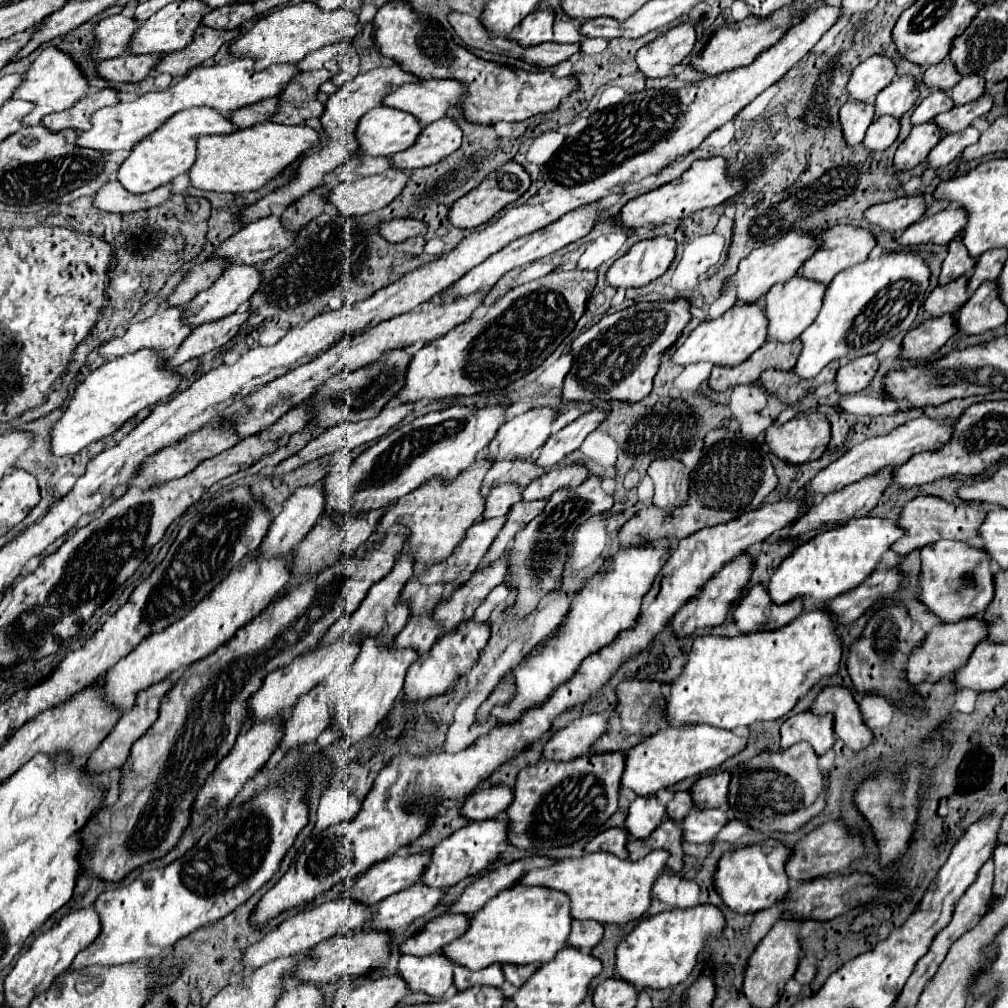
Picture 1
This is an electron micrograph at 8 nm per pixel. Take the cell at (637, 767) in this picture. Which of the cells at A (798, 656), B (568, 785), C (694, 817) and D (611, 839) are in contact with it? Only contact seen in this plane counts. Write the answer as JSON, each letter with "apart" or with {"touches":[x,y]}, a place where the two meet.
{"A":{"touches":[704,723]},"B":{"touches":[623,771]},"C":"apart","D":"apart"}

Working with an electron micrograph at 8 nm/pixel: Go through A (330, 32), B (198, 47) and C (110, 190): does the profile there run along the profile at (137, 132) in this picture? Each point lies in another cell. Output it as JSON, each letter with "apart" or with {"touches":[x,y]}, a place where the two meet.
{"A":{"touches":[265,67]},"B":{"touches":[189,71]},"C":"apart"}

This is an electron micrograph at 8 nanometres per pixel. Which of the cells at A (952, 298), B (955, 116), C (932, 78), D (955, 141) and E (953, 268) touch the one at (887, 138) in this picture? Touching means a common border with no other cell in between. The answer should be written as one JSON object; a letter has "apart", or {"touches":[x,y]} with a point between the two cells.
{"A":"apart","B":"apart","C":"apart","D":"apart","E":"apart"}

